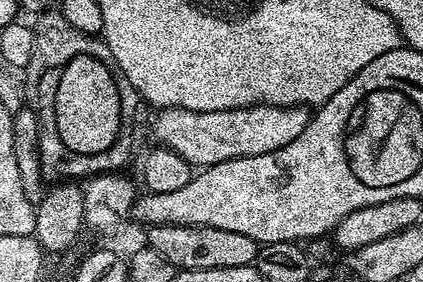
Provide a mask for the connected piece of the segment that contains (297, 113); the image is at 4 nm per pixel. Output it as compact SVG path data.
M252 104L248 108L228 108L215 112L193 112L183 108L164 108L157 113L154 120L154 136L163 148L176 150L180 158L184 158L192 166L209 166L216 162L231 160L237 156L255 156L272 150L280 150L280 146L288 146L310 124L311 113L305 107L276 108L272 104Z

